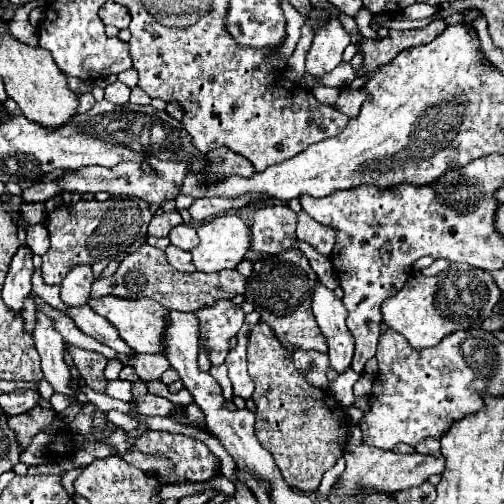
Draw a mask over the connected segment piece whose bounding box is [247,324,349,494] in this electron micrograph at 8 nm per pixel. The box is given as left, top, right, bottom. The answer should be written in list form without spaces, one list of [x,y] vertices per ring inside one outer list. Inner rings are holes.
[[[257,324],[249,334],[247,346],[249,376],[255,382],[253,402],[257,404],[255,436],[273,456],[285,482],[297,490],[313,494],[323,474],[343,456],[349,438],[347,410],[335,398],[313,384],[293,366],[291,352],[281,346],[267,324]]]

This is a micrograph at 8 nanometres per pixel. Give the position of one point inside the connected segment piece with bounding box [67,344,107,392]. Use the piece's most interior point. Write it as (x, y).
(90, 364)

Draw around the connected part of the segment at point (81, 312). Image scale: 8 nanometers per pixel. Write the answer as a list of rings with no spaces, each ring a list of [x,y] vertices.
[[[87,304],[81,306],[81,308],[69,308],[69,316],[73,318],[75,326],[81,332],[85,332],[87,336],[99,340],[101,344],[107,344],[115,352],[121,352],[121,354],[127,354],[127,356],[133,354],[133,348],[129,348],[125,344],[125,340],[121,340],[119,332],[103,316],[95,314]]]

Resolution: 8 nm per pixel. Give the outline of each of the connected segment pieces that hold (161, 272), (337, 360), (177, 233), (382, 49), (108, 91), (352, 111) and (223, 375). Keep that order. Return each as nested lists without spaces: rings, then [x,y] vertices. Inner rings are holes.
[[[143,244],[137,252],[129,254],[119,270],[109,276],[101,278],[91,286],[89,298],[103,298],[103,296],[117,296],[125,300],[139,300],[139,298],[153,298],[159,304],[163,304],[169,310],[179,310],[179,312],[197,312],[201,308],[215,306],[219,300],[227,298],[231,300],[237,294],[245,294],[247,278],[241,276],[237,270],[221,270],[215,274],[205,274],[205,272],[195,272],[195,274],[185,274],[177,272],[169,262],[163,250],[157,250],[149,244]]]
[[[321,282],[315,286],[313,292],[313,314],[317,318],[317,324],[321,326],[327,344],[329,344],[329,360],[331,366],[337,372],[343,372],[345,368],[351,366],[353,358],[353,336],[345,324],[347,318],[347,308],[343,302],[333,294],[333,290],[325,288]]]
[[[181,224],[181,226],[173,228],[173,232],[169,234],[169,240],[171,240],[173,246],[177,246],[181,250],[187,250],[187,252],[191,252],[199,244],[195,228],[187,226],[187,224]]]
[[[433,20],[429,26],[421,30],[391,30],[389,38],[383,40],[361,40],[359,52],[363,54],[363,66],[355,72],[355,76],[365,76],[367,72],[375,70],[381,64],[391,62],[399,52],[419,46],[419,44],[429,44],[433,28],[443,28],[443,20]]]
[[[113,82],[105,88],[105,100],[113,102],[113,104],[127,104],[129,102],[129,86],[125,86],[123,82]]]
[[[347,86],[347,88],[341,88],[341,94],[339,94],[337,102],[335,102],[335,108],[337,108],[339,112],[343,112],[345,116],[355,118],[355,116],[359,114],[361,104],[363,104],[365,100],[369,100],[369,98],[371,98],[371,96],[369,96],[363,88],[353,90],[351,86]]]
[[[222,364],[217,367],[211,367],[209,370],[211,376],[213,376],[220,384],[223,392],[223,396],[226,400],[230,401],[233,397],[232,384],[228,378],[228,372],[226,365]]]

